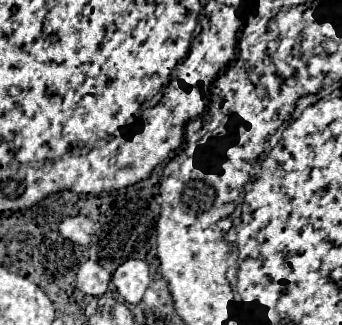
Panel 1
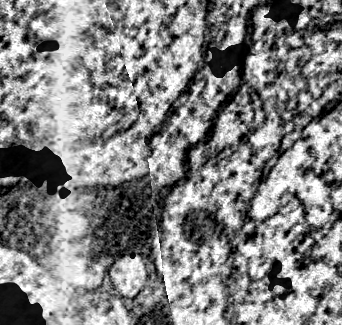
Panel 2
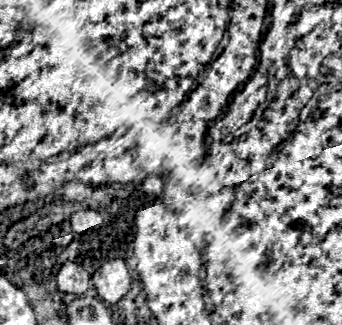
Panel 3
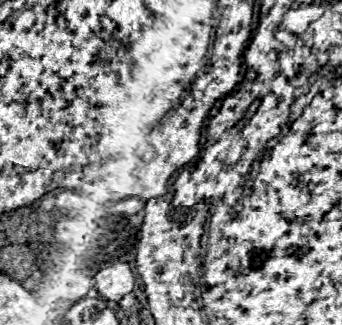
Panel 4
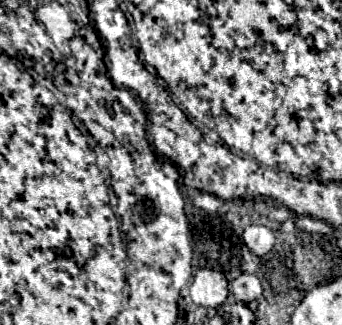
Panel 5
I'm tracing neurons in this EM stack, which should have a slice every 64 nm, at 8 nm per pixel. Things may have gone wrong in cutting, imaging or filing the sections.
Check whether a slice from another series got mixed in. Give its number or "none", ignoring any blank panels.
none

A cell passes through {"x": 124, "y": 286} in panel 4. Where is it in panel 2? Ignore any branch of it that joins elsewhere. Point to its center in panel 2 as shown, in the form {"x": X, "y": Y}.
{"x": 127, "y": 274}

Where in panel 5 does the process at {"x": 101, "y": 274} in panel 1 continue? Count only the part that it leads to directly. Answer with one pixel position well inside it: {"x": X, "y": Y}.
{"x": 247, "y": 288}

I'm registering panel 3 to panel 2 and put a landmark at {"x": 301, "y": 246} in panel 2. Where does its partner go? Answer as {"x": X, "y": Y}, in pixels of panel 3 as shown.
{"x": 293, "y": 231}

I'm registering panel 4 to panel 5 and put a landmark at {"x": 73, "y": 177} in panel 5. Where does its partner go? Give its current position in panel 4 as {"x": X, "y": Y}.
{"x": 279, "y": 184}

